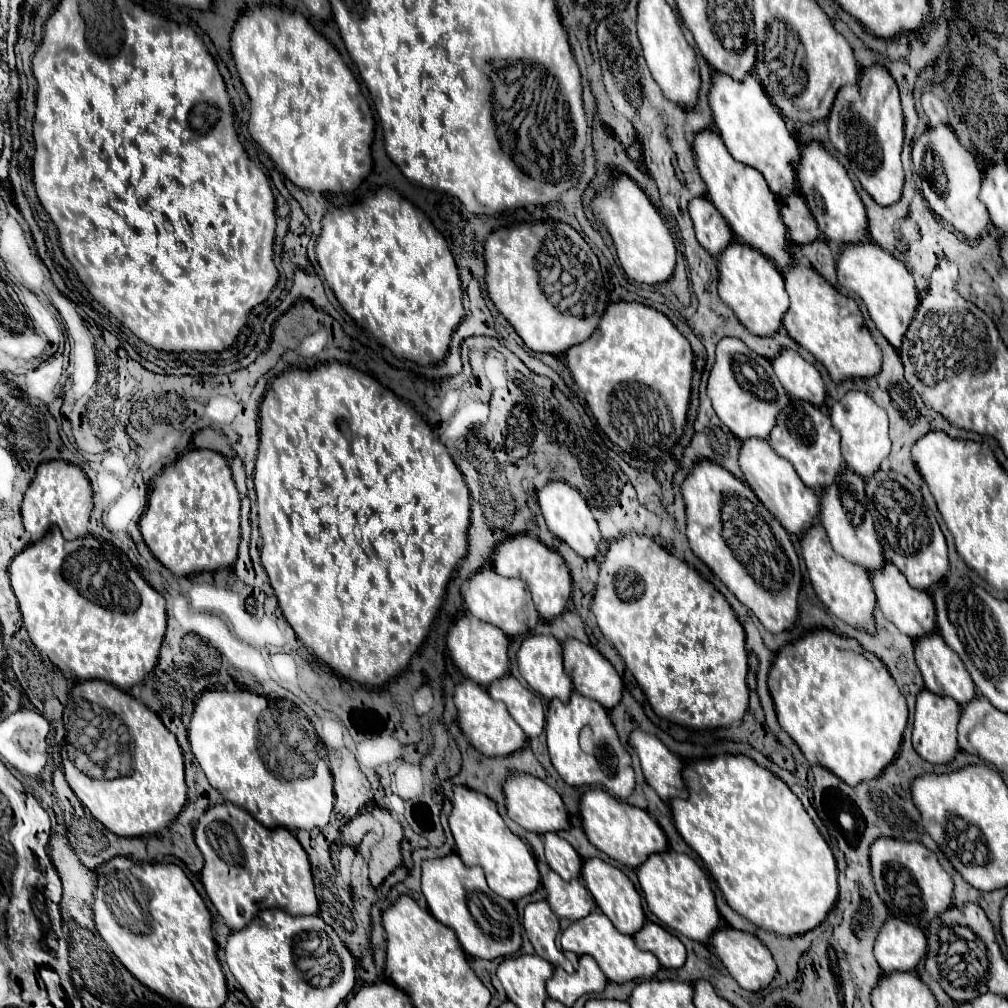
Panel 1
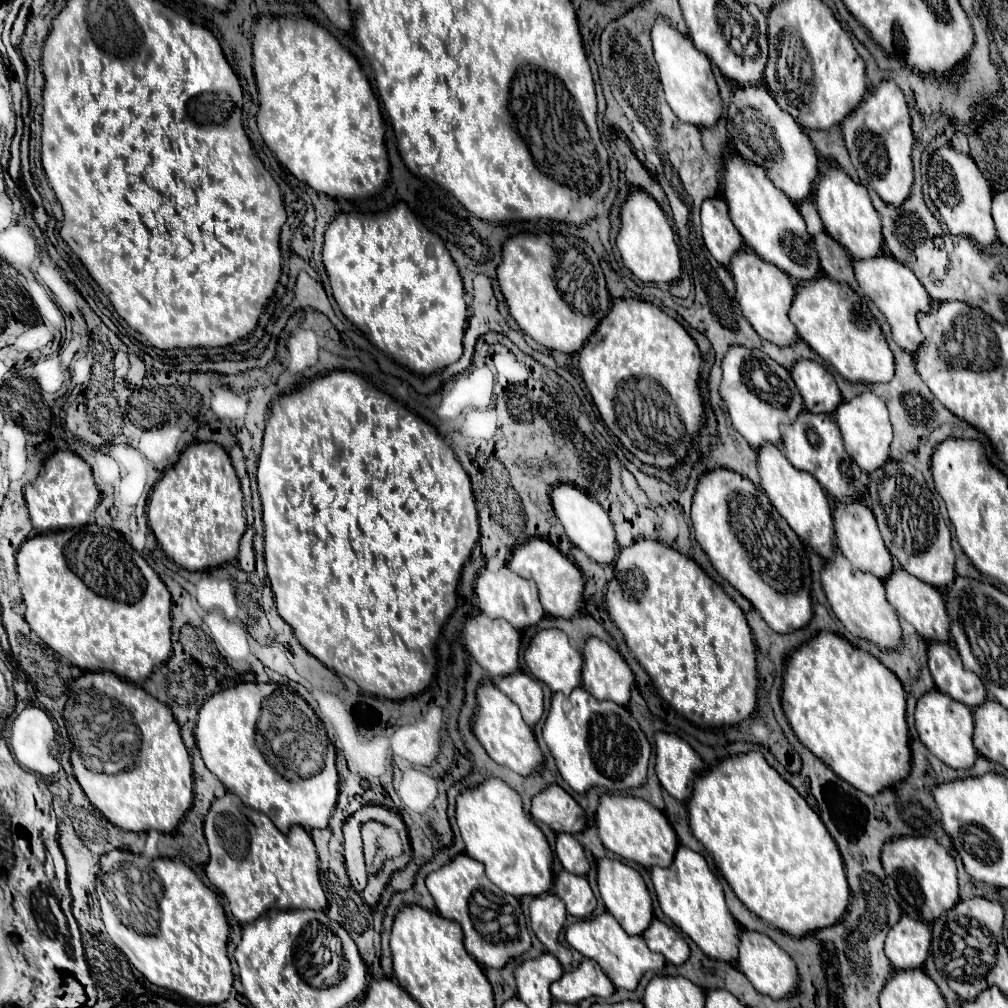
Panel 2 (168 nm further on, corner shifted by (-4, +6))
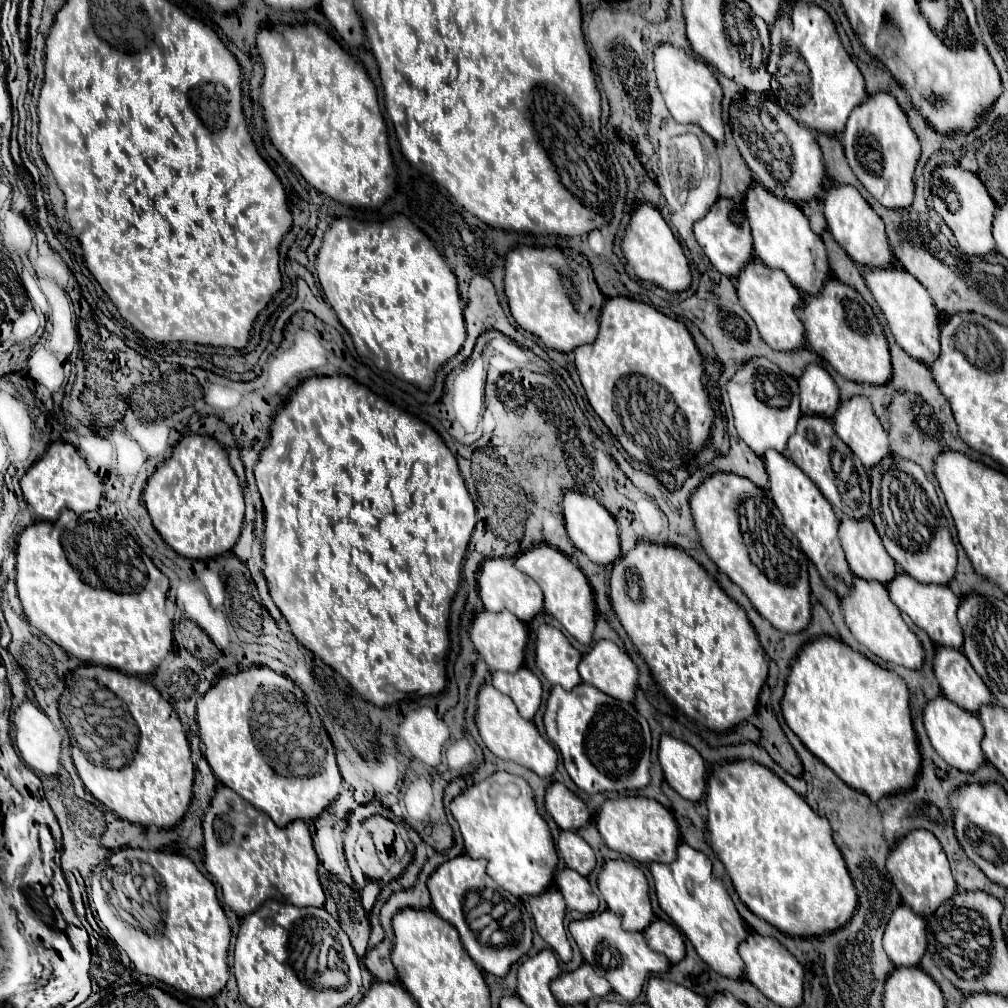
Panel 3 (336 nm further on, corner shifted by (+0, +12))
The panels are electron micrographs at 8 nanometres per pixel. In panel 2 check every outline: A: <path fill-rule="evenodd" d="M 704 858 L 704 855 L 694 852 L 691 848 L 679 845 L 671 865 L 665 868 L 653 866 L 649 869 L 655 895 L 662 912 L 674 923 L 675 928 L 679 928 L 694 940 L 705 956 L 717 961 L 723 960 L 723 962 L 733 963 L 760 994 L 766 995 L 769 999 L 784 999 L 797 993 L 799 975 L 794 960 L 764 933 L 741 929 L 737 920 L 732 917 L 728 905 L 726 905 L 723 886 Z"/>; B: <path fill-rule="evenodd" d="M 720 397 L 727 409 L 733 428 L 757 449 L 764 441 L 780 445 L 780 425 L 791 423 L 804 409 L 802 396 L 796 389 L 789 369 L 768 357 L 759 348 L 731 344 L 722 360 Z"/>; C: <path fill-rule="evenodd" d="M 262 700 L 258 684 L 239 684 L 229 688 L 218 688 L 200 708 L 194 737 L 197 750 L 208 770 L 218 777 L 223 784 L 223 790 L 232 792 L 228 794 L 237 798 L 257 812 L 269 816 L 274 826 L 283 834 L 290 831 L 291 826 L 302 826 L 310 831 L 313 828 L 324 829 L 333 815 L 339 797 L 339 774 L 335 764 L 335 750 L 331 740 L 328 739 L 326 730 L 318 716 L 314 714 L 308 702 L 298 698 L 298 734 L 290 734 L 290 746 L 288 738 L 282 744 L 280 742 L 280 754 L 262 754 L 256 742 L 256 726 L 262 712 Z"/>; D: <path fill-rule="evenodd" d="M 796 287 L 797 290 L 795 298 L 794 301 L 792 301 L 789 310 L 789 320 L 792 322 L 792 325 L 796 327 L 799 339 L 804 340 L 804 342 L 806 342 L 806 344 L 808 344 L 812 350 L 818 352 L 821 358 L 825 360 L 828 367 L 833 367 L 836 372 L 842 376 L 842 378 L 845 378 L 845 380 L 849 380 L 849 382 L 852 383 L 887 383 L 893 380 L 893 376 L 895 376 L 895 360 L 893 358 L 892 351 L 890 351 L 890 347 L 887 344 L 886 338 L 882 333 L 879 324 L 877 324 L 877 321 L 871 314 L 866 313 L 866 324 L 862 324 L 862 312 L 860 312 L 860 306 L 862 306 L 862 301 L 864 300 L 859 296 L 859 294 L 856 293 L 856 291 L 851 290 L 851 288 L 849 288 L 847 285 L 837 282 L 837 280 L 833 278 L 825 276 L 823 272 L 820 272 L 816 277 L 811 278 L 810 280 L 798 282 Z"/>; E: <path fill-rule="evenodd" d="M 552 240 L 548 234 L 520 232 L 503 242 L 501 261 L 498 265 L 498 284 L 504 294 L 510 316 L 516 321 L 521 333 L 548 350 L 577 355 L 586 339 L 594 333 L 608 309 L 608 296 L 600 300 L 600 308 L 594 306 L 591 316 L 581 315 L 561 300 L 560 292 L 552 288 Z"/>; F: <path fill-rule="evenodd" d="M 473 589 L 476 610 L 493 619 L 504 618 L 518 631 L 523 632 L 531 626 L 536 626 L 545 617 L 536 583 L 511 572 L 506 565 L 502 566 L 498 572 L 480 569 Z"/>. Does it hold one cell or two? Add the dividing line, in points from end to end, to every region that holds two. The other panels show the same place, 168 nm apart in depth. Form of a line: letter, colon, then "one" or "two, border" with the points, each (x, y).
A: two, border (741, 929), (738, 936), (738, 950), (734, 963)
B: one
C: one
D: one
E: one
F: one

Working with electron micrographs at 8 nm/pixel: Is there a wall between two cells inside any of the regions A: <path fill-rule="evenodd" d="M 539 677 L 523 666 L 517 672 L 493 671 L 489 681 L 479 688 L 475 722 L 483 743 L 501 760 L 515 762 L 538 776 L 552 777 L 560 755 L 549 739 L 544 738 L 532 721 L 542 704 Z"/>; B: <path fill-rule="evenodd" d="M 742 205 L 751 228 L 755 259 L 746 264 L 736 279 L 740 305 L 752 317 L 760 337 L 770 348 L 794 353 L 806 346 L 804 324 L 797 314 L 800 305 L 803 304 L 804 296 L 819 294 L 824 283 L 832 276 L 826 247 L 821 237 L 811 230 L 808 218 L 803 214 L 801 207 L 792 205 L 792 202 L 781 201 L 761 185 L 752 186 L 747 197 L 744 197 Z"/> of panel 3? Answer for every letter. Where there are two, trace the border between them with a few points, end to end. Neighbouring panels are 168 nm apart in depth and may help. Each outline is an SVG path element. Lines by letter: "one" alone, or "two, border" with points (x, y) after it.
A: two, border (488, 681), (513, 702), (517, 711), (525, 719), (531, 721)
B: two, border (755, 258), (758, 258), (769, 267), (782, 271), (803, 296)

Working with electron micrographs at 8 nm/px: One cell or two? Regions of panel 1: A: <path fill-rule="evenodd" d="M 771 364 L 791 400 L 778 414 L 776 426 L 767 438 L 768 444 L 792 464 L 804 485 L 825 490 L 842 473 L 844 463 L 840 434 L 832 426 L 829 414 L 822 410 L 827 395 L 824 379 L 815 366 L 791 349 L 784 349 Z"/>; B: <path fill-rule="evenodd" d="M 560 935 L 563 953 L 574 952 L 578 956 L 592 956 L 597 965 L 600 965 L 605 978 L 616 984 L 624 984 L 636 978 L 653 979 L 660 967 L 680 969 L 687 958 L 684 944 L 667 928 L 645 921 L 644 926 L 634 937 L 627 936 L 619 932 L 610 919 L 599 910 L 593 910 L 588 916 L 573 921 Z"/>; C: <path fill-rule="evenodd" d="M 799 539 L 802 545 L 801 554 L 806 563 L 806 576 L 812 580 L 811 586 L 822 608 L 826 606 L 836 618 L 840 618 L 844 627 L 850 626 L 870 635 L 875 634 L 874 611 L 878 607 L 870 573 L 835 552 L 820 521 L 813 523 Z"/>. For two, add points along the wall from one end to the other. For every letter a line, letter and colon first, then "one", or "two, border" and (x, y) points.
A: two, border (791, 399), (808, 401), (821, 408)
B: two, border (633, 937), (635, 945), (639, 949), (651, 951), (657, 957), (658, 963), (661, 966)
C: one

